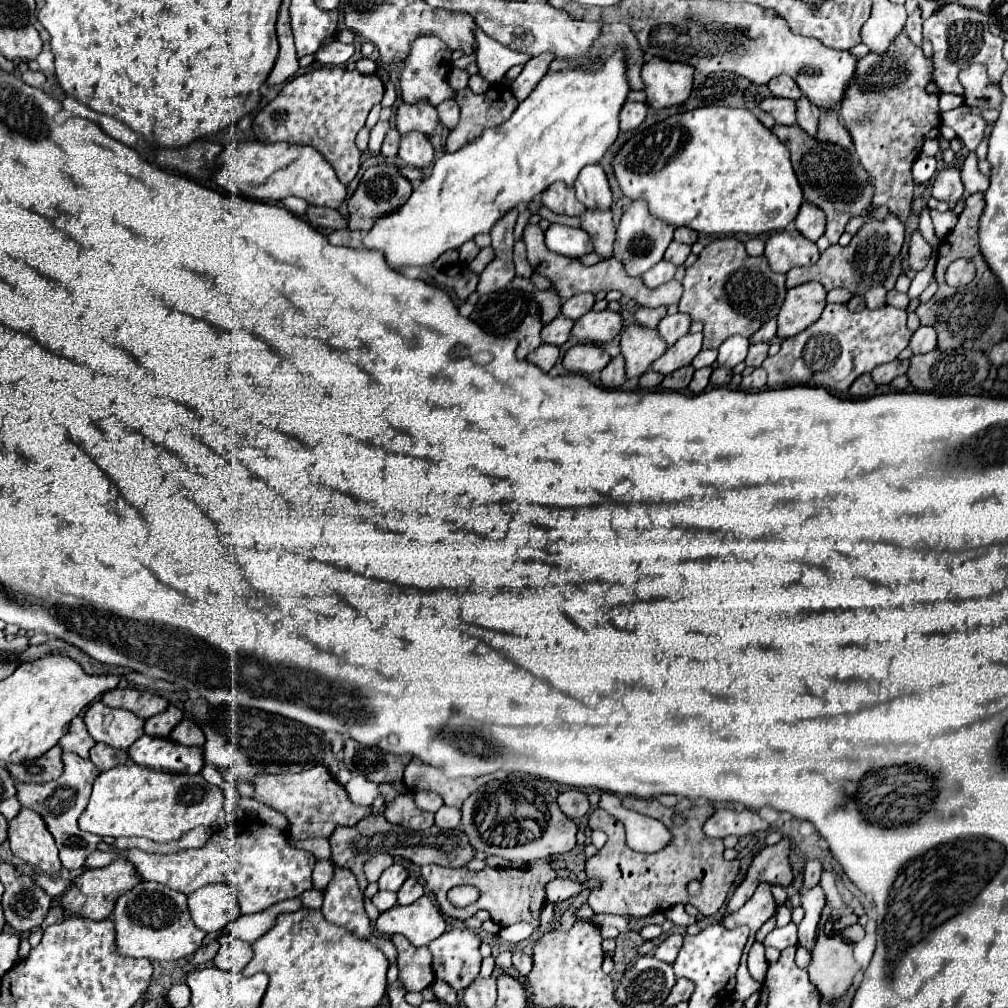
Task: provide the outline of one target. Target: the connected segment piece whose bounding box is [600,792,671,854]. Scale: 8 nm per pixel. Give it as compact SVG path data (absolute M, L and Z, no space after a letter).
M602 792L600 806L624 824L626 843L636 852L654 854L671 840L671 832L662 822L625 808L614 793Z

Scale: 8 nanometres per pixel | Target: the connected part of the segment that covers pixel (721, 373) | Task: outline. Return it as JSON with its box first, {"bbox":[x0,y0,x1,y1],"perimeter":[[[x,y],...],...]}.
{"bbox":[710,368,732,386],"perimeter":[[[716,368],[710,376],[712,386],[726,386],[730,380],[732,380],[732,370],[728,368]]]}

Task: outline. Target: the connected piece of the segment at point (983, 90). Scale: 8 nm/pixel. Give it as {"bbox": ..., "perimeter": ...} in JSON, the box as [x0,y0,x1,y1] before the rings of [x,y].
{"bbox":[958,64,1002,110],"perimeter":[[[972,64],[966,70],[958,74],[960,84],[964,86],[964,104],[966,106],[978,106],[982,110],[986,108],[998,108],[1002,102],[1002,92],[998,86],[990,84],[986,66],[984,64]]]}

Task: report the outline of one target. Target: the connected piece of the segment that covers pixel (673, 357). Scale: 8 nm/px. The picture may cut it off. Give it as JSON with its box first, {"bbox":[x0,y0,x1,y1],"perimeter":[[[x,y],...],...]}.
{"bbox":[652,334,702,374],"perimeter":[[[686,334],[674,346],[670,346],[662,354],[662,358],[658,358],[652,364],[652,370],[660,374],[672,374],[682,366],[688,366],[700,350],[702,350],[702,334]]]}

